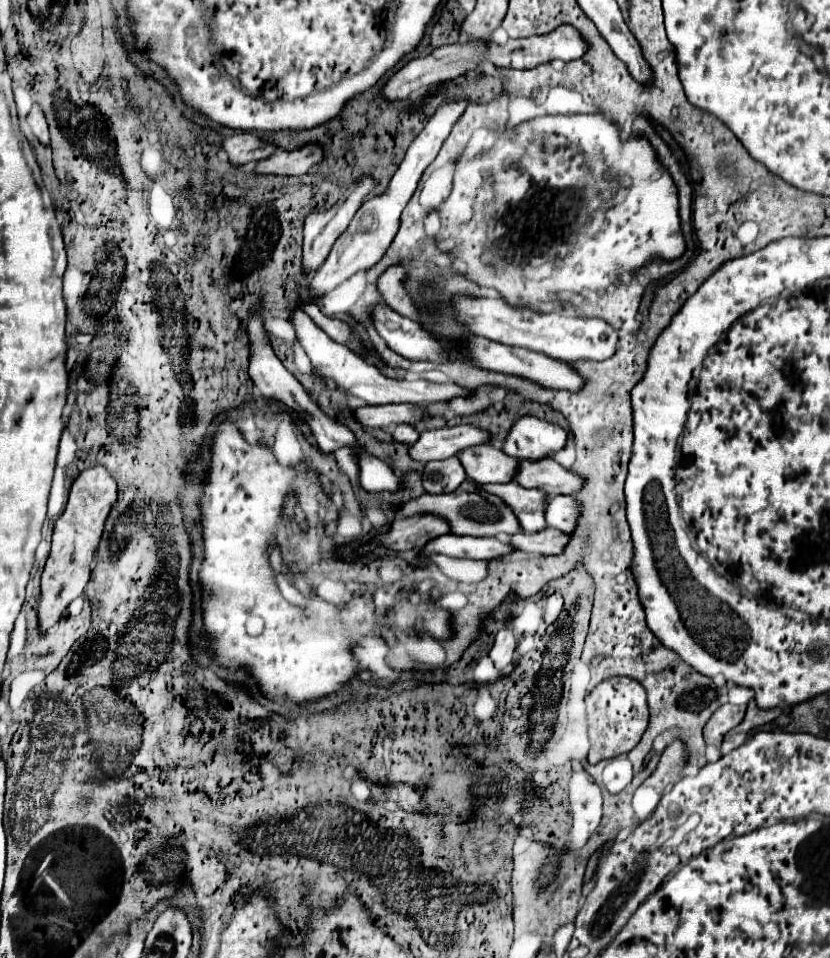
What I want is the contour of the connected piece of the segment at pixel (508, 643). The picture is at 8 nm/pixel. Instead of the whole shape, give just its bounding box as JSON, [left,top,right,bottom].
[489,618,517,672]

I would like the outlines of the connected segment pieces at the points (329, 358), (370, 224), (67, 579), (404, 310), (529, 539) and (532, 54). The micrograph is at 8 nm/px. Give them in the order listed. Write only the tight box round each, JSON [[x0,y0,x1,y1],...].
[[289,310,467,404],[311,102,467,296],[39,464,117,632],[377,266,417,320],[509,528,569,554],[523,26,587,68]]

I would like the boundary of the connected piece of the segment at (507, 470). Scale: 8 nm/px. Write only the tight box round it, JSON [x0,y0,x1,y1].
[457,444,517,484]

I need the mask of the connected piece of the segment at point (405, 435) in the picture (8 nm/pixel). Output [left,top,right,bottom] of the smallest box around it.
[393,424,419,444]

